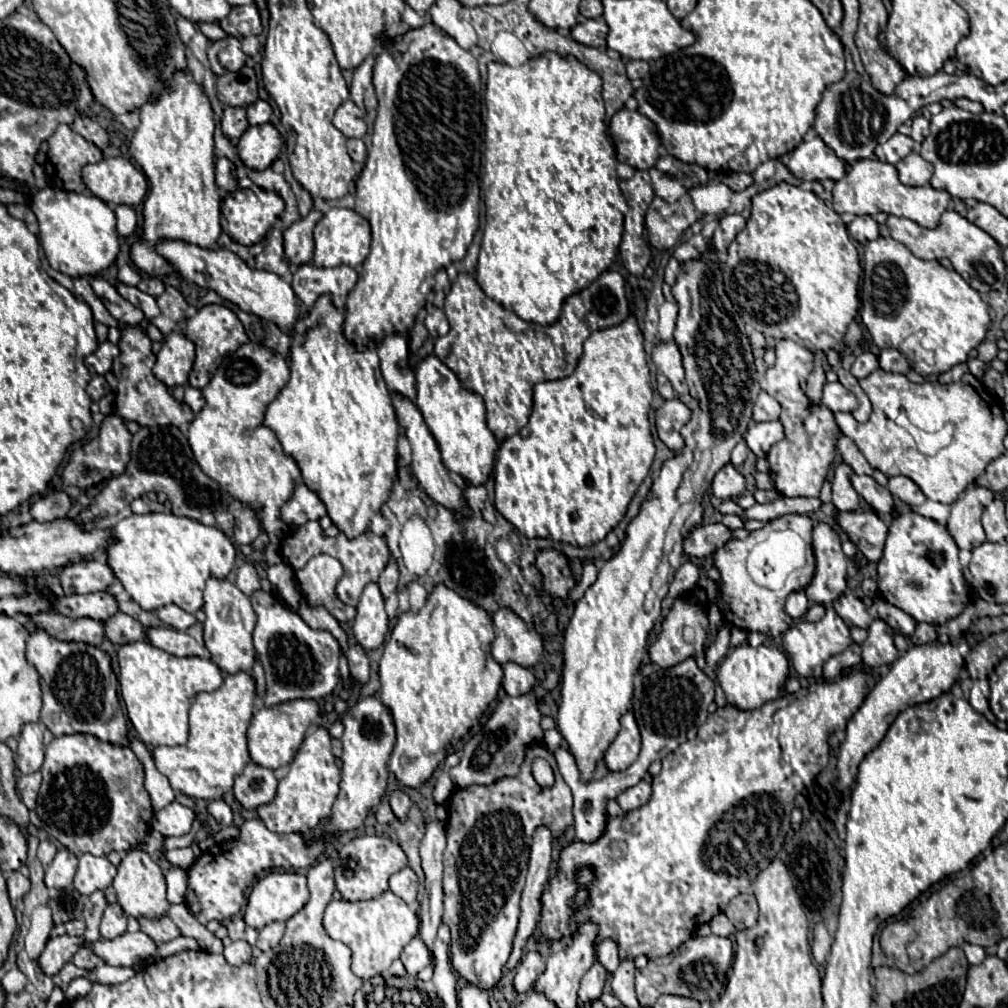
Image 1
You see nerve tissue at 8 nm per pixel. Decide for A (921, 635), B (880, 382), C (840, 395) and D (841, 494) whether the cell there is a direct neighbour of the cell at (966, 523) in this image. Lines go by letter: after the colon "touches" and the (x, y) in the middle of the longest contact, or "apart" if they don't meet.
A: apart
B: touches (962, 493)
C: apart
D: apart

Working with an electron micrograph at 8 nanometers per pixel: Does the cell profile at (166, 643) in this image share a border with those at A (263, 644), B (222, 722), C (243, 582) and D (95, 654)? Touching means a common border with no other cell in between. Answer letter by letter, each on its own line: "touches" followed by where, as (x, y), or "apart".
A: apart
B: apart
C: apart
D: apart

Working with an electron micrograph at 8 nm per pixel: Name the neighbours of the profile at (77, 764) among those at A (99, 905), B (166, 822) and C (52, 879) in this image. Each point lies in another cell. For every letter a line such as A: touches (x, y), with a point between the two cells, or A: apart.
A: apart
B: touches (152, 819)
C: touches (70, 851)

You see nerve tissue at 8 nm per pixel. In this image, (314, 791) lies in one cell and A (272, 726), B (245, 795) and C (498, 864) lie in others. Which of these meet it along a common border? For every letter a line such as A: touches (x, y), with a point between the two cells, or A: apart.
A: touches (299, 746)
B: touches (272, 797)
C: apart

